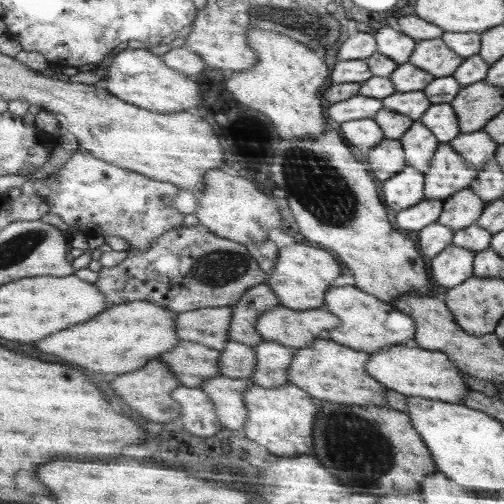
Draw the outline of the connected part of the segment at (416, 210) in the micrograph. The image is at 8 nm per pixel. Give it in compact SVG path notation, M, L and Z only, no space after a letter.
M423 200L415 207L405 208L394 214L396 228L400 231L408 231L414 235L429 224L438 220L442 212L443 202L440 200Z

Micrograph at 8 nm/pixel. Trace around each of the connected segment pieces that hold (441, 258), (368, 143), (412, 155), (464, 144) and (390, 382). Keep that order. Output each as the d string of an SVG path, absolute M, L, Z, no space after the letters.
M451 244L431 260L432 276L435 277L439 289L444 291L458 287L475 272L475 253L468 248Z
M374 118L350 121L337 127L343 132L344 140L348 140L361 154L366 154L384 139L384 134Z
M418 120L410 125L399 140L406 152L407 166L425 174L435 158L439 139L426 124Z
M484 130L460 133L449 142L450 145L476 170L483 170L488 160L494 158L498 144Z
M402 344L386 347L371 353L368 359L367 372L384 384L388 389L411 397L441 400L447 403L460 403L472 390L466 386L460 376L462 370L448 357L447 353L420 348L417 344Z

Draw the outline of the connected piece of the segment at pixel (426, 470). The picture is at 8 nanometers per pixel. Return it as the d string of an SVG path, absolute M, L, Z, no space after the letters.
M322 401L322 405L315 423L314 457L324 460L326 468L352 492L414 494L428 475L437 472L431 450L406 412L330 401Z

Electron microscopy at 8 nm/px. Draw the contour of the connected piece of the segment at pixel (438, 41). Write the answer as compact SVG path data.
M442 38L426 39L418 42L410 62L426 70L432 76L450 76L462 66L464 57L444 44Z

